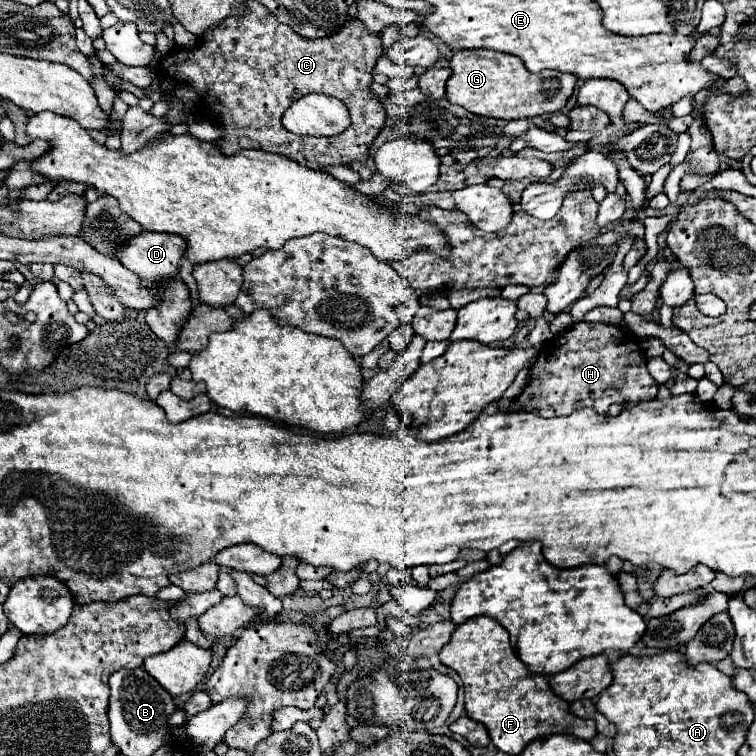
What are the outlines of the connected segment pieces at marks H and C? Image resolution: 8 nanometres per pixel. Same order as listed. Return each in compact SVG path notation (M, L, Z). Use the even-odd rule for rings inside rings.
M581 322L553 336L543 356L533 364L529 384L517 398L517 406L543 418L567 416L585 406L605 414L611 404L631 406L653 400L655 394L657 384L647 372L645 356L631 332L625 332L619 326Z
M247 2L243 16L229 16L221 20L215 28L209 28L207 34L201 36L201 44L197 48L185 50L175 48L169 54L165 54L155 68L155 76L161 80L171 80L175 86L187 84L191 86L203 100L203 106L207 108L207 120L217 124L223 130L223 136L215 140L215 146L221 154L233 156L241 150L267 150L275 154L283 154L301 166L309 170L323 170L327 166L349 166L353 162L365 162L369 156L369 146L385 126L385 110L379 102L377 94L371 90L371 74L373 68L383 54L381 36L375 36L373 32L367 32L363 28L363 22L349 20L335 36L325 36L319 40L307 40L299 36L291 26L279 22L263 4L259 2ZM311 92L323 92L327 96L339 98L349 114L351 114L351 126L333 138L313 138L313 136L293 136L291 132L283 130L281 116L283 112L297 102L299 98L311 94Z

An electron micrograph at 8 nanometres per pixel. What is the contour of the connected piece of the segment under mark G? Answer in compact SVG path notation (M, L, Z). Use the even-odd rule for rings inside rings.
M459 50L451 58L451 70L453 70L453 74L447 80L447 100L451 104L463 106L467 112L473 112L477 116L491 116L491 118L503 118L503 120L535 118L535 116L559 112L571 98L571 94L575 90L575 82L577 82L577 78L573 74L561 74L561 72L555 72L553 76L547 74L547 80L543 80L543 78L531 74L525 68L523 60L519 60L511 54L495 52L495 50Z

